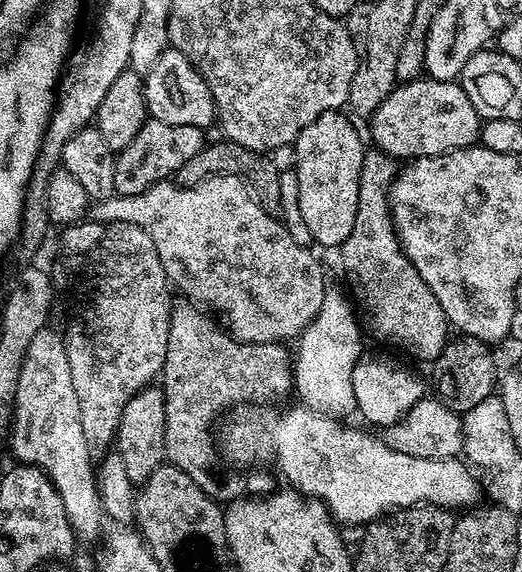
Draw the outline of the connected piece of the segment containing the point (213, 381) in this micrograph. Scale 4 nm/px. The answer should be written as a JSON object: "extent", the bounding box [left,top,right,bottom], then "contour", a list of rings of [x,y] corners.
{"extent":[161,298,293,502],"contour":[[[186,298],[171,305],[169,342],[161,373],[165,398],[165,460],[189,474],[189,478],[209,494],[209,498],[230,502],[258,493],[259,484],[255,480],[243,480],[240,484],[226,484],[219,480],[214,468],[217,440],[211,437],[211,427],[219,415],[222,417],[236,406],[248,402],[283,402],[279,400],[287,395],[290,397],[293,392],[293,360],[289,352],[287,356],[283,344],[203,344],[202,314]]]}

